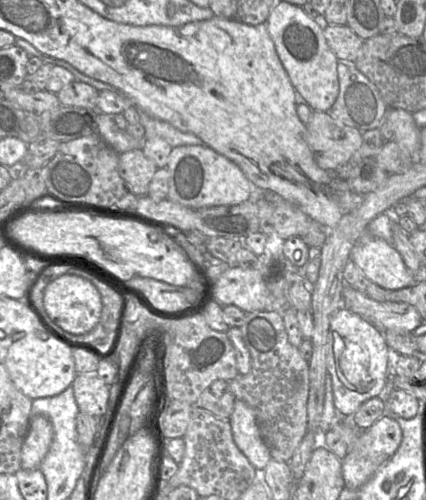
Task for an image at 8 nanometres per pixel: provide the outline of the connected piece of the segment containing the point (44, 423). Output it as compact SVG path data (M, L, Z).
M34 416L21 450L21 468L39 468L53 440L53 426L45 416Z

